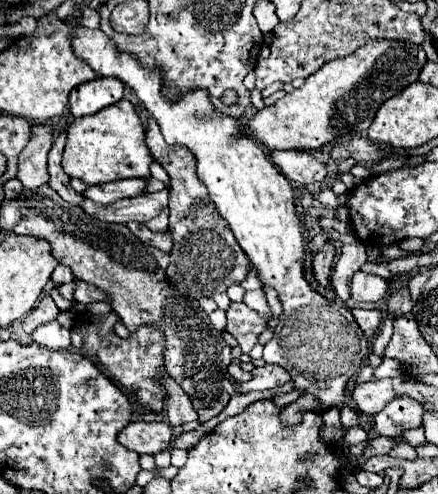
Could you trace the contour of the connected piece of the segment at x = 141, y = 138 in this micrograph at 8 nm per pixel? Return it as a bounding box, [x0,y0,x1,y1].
[63,100,153,184]

